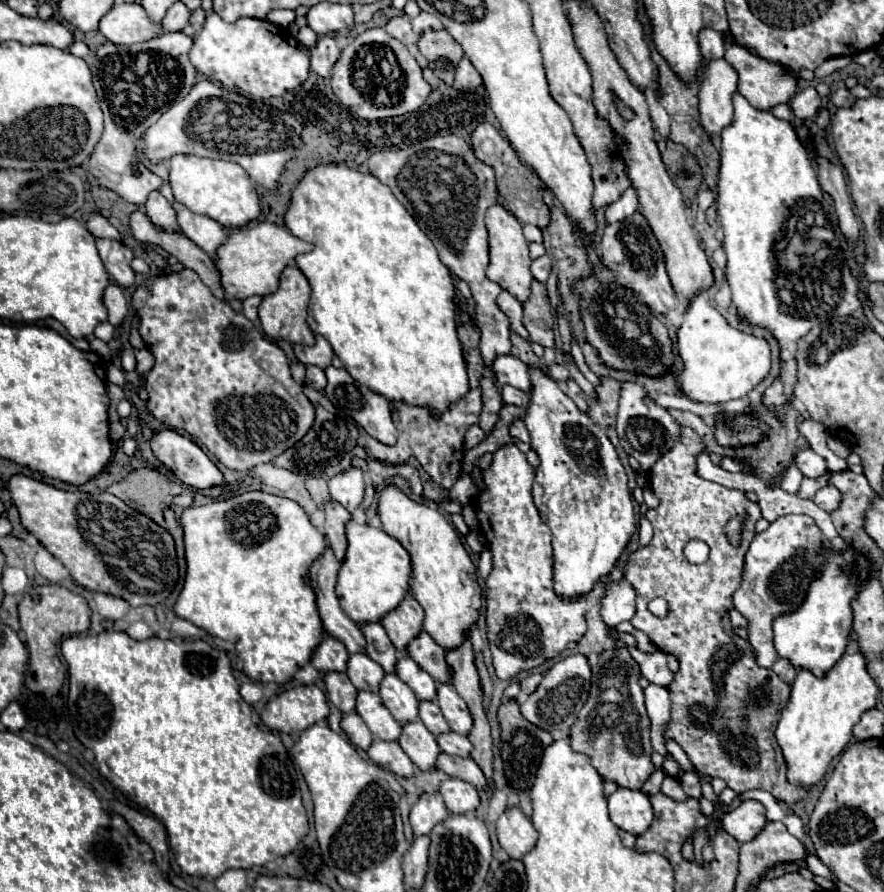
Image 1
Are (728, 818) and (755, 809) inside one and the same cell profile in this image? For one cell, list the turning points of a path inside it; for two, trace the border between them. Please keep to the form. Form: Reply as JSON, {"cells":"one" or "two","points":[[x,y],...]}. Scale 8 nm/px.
{"cells":"one","points":[[741,813]]}

